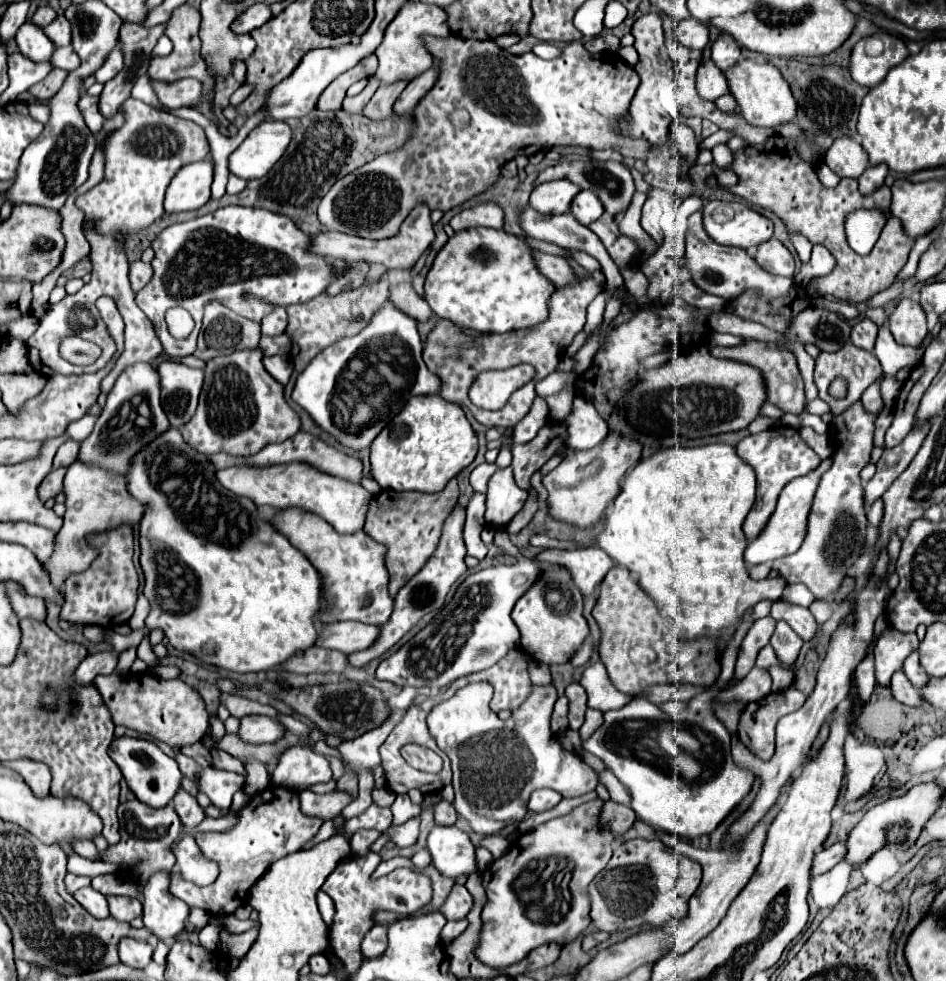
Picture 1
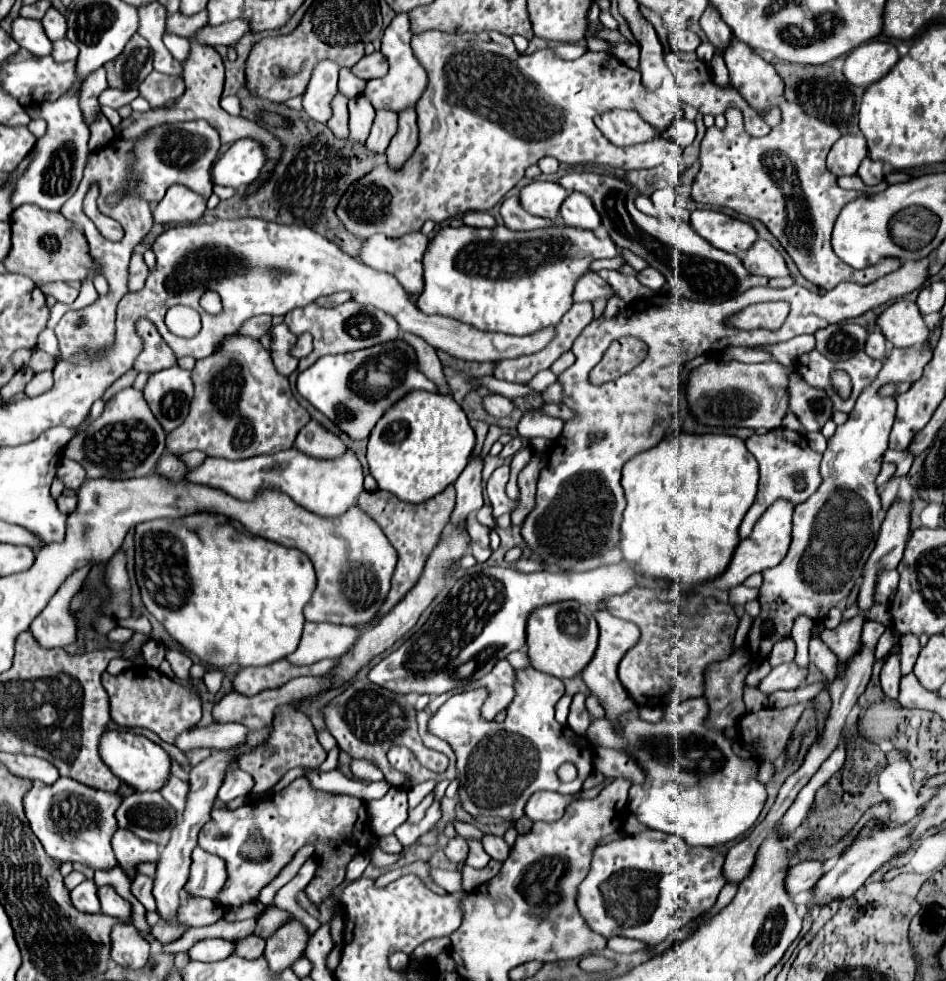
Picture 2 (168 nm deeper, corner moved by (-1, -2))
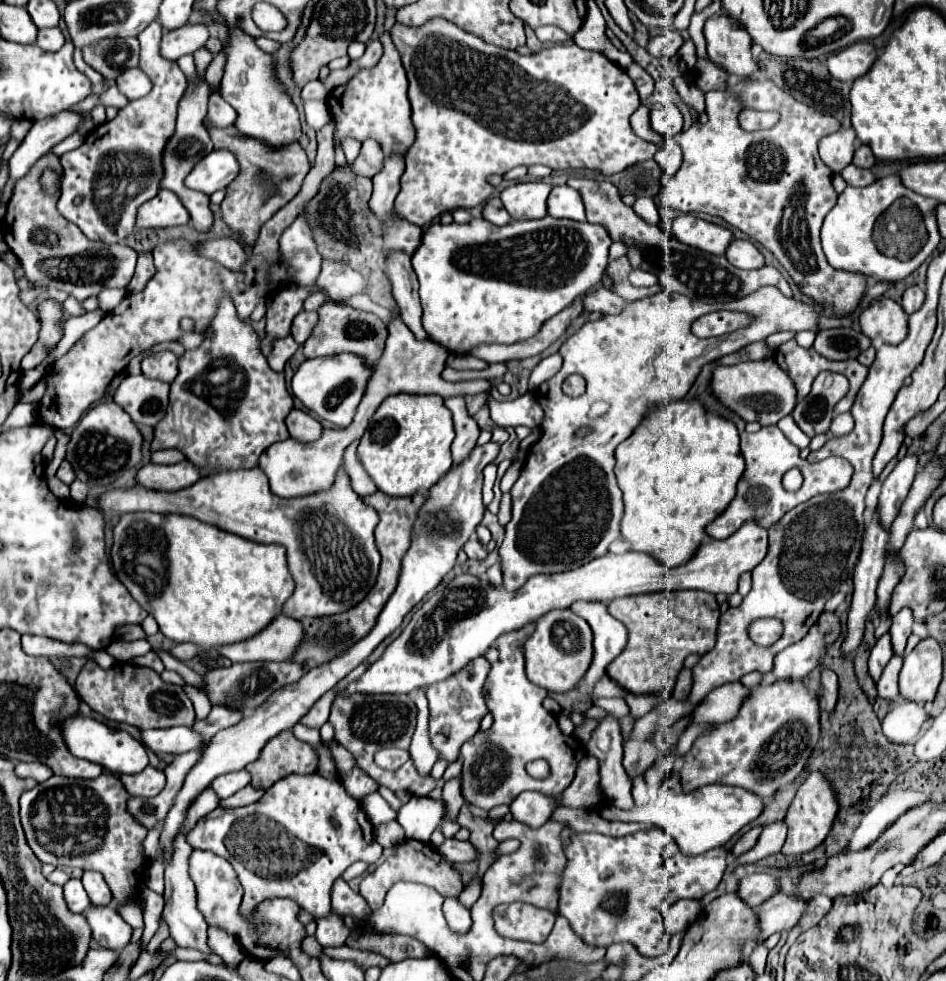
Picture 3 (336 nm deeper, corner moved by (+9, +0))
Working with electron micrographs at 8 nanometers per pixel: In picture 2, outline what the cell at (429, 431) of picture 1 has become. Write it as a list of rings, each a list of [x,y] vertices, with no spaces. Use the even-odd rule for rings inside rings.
[[[411,391],[399,399],[399,403],[391,407],[371,431],[367,461],[379,489],[409,503],[423,503],[441,493],[461,475],[473,447],[475,433],[453,397]]]

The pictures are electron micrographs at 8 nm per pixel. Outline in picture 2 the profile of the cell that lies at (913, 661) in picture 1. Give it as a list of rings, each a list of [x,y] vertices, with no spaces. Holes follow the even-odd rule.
[[[901,635],[899,639],[899,657],[901,657],[901,673],[907,675],[913,671],[913,665],[917,661],[917,655],[921,651],[919,639],[915,635]]]

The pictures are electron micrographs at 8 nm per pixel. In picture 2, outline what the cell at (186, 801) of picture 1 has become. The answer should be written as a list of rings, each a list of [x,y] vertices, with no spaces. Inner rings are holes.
[[[171,775],[171,779],[167,779],[167,783],[161,787],[159,793],[163,795],[163,799],[167,799],[177,809],[177,813],[183,813],[187,791],[189,791],[189,783]]]

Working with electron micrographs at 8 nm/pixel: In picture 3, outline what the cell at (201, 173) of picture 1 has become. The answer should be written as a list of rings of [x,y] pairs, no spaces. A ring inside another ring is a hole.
[[[161,189],[153,199],[143,203],[137,211],[137,227],[171,227],[189,223],[189,211],[183,207],[173,191]]]

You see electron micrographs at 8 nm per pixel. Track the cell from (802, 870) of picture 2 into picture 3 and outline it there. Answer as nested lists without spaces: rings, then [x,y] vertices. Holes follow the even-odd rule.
[[[753,873],[739,881],[739,895],[753,907],[759,907],[763,901],[773,897],[779,889],[777,877],[769,873]]]

